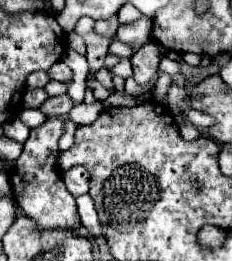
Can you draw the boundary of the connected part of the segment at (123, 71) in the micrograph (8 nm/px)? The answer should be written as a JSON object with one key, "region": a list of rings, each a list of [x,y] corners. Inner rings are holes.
{"region":[[[124,57],[118,65],[114,65],[110,71],[112,71],[112,75],[118,75],[118,77],[122,77],[122,79],[128,79],[128,77],[132,77],[132,57]]]}

